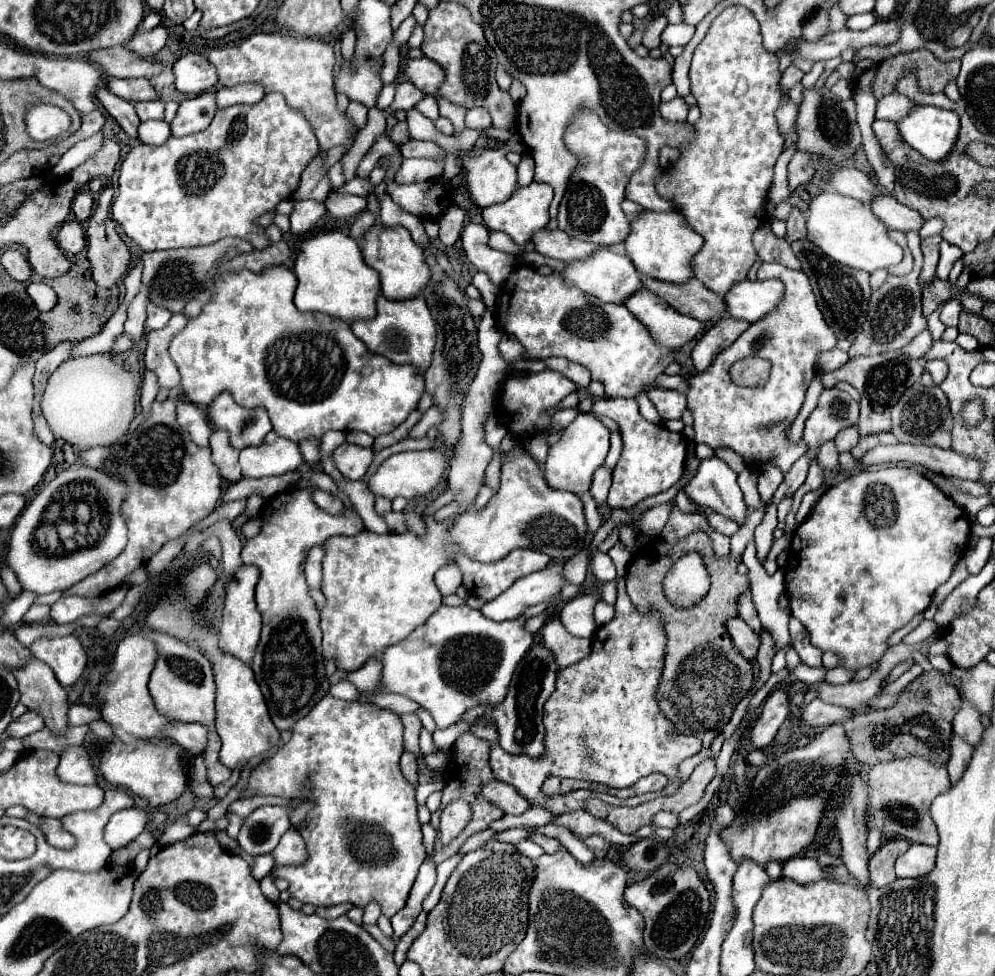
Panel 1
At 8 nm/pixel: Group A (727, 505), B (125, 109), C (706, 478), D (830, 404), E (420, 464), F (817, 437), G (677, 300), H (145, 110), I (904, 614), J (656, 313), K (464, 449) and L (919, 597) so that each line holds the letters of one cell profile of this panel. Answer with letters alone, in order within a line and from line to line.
A C
B
D F
E
G
H
I L
J
K

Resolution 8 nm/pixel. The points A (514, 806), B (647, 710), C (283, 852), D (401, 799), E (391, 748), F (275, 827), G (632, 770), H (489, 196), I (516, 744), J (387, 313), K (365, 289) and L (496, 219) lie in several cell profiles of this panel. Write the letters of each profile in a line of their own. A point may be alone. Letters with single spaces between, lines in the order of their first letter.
A
B G
C
D E
F
H
I
J
K
L

